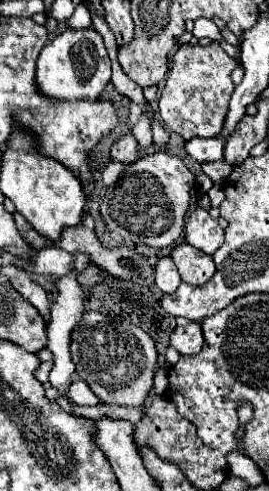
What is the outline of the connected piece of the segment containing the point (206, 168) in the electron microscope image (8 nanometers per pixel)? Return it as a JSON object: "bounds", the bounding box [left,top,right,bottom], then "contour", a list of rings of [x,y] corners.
{"bounds":[201,160,231,184],"contour":[[[221,160],[221,162],[211,162],[211,164],[203,164],[201,168],[203,168],[203,172],[205,172],[215,184],[225,182],[225,178],[231,174],[231,166],[229,166],[225,160]]]}

